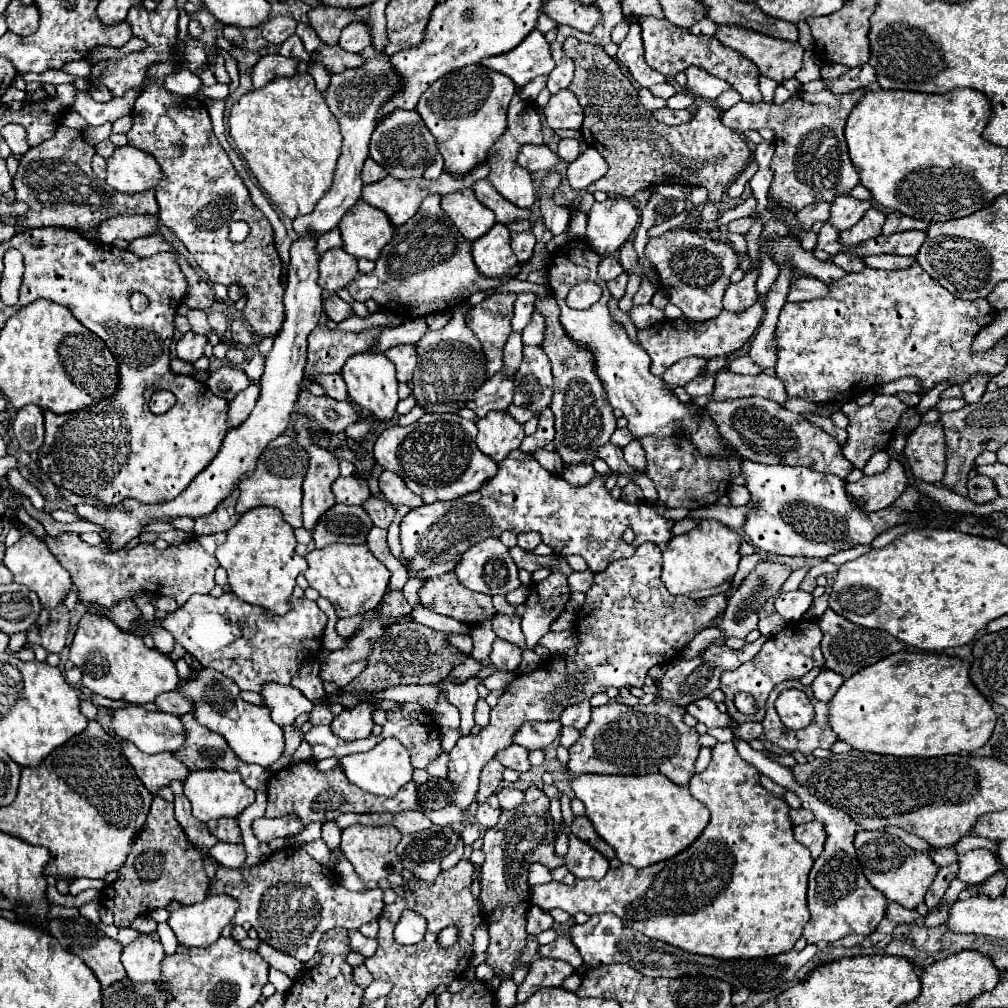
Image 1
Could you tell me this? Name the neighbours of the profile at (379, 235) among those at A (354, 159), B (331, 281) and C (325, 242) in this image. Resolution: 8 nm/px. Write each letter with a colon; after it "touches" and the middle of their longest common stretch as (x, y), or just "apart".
A: touches (348, 210)
B: touches (348, 253)
C: touches (340, 235)

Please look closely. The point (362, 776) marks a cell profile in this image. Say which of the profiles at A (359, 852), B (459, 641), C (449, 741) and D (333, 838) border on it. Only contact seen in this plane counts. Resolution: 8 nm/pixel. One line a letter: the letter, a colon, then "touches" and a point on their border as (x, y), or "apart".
A: apart
B: apart
C: apart
D: apart

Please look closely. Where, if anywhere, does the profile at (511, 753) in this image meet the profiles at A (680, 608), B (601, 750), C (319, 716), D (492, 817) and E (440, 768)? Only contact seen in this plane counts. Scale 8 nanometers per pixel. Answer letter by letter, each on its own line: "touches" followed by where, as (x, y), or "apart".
A: touches (502, 749)
B: apart
C: apart
D: apart
E: apart

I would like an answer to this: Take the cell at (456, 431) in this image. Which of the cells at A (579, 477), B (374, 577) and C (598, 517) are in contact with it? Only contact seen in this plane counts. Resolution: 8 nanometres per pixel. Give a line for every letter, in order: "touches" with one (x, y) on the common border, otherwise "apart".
A: apart
B: apart
C: touches (467, 492)

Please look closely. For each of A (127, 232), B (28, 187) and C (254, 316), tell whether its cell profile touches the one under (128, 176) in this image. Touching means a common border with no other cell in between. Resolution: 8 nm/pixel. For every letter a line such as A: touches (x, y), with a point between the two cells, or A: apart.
A: apart
B: touches (126, 192)
C: touches (154, 160)

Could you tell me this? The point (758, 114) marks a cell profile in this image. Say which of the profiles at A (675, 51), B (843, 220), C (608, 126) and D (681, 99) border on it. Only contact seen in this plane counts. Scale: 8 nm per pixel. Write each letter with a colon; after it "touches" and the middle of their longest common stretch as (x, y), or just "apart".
A: touches (751, 102)
B: touches (839, 195)
C: touches (727, 126)
D: apart

